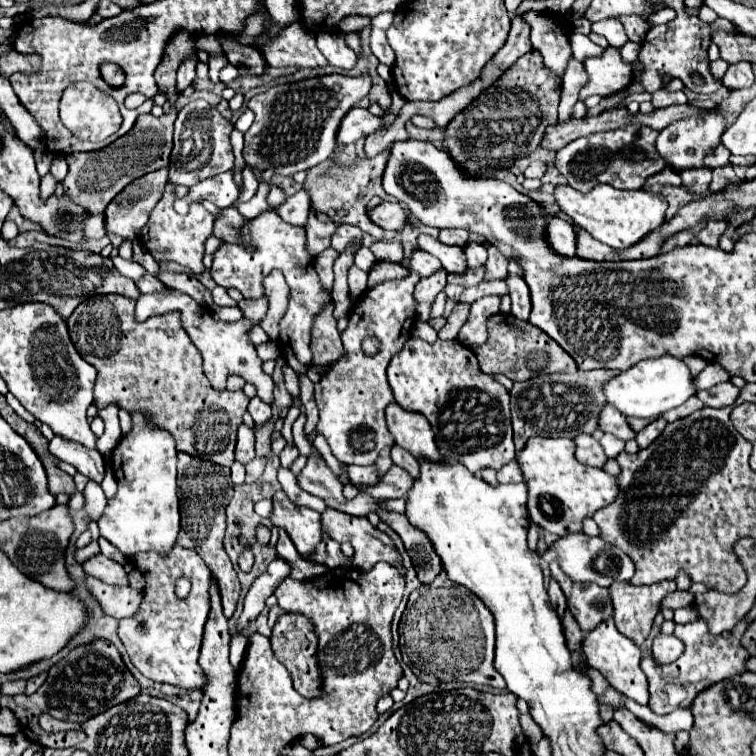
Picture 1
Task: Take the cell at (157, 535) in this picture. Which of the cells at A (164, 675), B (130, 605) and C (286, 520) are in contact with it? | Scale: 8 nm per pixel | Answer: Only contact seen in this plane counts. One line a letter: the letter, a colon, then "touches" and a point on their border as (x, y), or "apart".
A: touches (154, 551)
B: apart
C: apart

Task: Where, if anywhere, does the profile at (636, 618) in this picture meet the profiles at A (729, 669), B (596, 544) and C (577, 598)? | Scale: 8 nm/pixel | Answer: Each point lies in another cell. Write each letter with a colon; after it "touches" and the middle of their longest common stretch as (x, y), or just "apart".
A: apart
B: touches (619, 582)
C: touches (611, 602)

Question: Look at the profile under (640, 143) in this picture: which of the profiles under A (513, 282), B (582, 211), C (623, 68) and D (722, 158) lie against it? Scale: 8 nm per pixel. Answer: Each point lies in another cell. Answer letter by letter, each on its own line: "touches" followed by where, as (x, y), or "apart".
A: apart
B: touches (600, 184)
C: apart
D: apart

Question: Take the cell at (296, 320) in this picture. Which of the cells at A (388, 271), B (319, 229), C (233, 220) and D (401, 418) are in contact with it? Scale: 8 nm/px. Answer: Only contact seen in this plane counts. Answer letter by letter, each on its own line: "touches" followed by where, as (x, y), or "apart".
A: apart
B: touches (305, 245)
C: touches (241, 238)
D: apart

